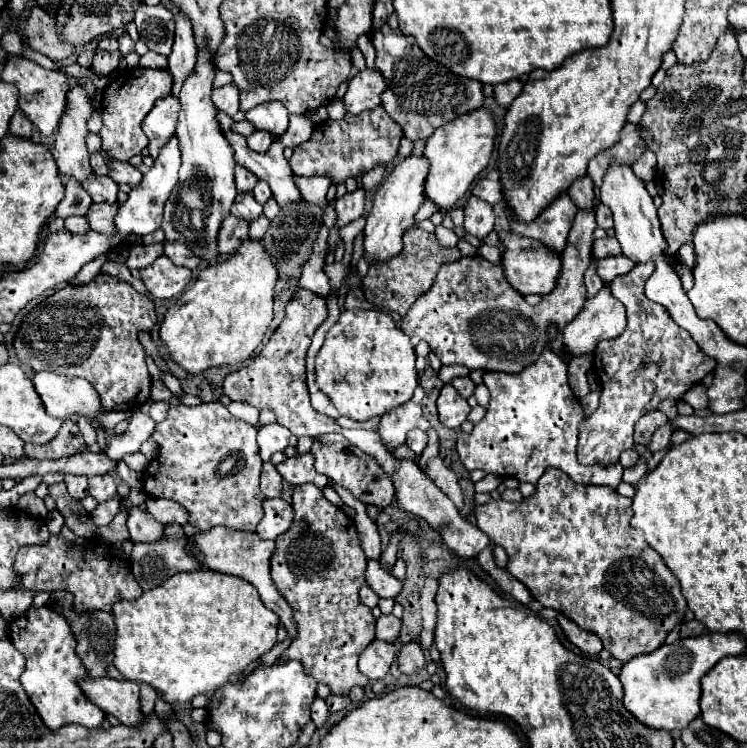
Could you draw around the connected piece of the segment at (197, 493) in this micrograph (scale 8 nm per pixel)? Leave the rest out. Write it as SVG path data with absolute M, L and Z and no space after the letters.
M219 401L197 407L177 405L169 409L165 421L157 423L151 439L159 445L157 459L143 471L143 489L151 497L175 499L189 511L189 523L201 531L223 525L233 531L255 531L263 519L263 493L259 489L261 457L257 447L257 427L235 419Z

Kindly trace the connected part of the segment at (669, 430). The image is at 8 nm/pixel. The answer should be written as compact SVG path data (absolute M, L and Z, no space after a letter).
M671 423L659 427L653 437L651 437L651 443L649 443L649 449L651 451L661 451L661 449L669 449L671 447L671 435L675 433L675 427L671 427Z

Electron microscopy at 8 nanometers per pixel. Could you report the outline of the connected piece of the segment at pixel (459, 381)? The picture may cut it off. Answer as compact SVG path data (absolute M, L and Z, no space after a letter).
M455 377L455 379L451 381L451 385L453 385L465 399L471 397L473 391L475 391L475 383L473 383L469 377Z

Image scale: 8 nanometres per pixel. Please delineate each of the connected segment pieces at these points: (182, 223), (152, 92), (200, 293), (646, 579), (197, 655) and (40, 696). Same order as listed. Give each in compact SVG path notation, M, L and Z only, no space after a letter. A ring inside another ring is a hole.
M203 49L199 51L195 73L187 77L179 95L181 113L179 113L177 137L181 143L183 163L179 169L179 181L175 185L175 191L171 191L165 203L165 217L161 225L169 241L179 241L185 247L191 247L191 251L195 251L195 255L199 255L199 259L205 263L215 263L219 259L217 251L219 227L225 215L231 213L231 205L235 203L237 197L233 181L233 167L235 167L233 149L219 131L219 125L215 121L215 105L211 101L211 89L213 89L213 65L209 61L209 53Z
M127 69L119 73L103 91L101 115L103 115L103 129L101 135L101 149L91 155L91 169L95 175L107 175L107 159L121 159L121 163L129 163L133 155L139 155L147 147L147 135L141 131L143 117L155 107L159 99L171 95L171 75L167 69ZM107 151L107 159L103 153Z
M247 239L231 259L205 267L195 285L187 289L163 317L159 339L167 345L169 357L191 375L251 359L273 319L275 283L277 269L269 261L261 241Z
M549 469L539 479L535 495L521 503L491 499L485 505L477 505L475 519L477 527L487 533L495 545L507 551L507 571L517 577L543 607L561 611L585 631L595 631L603 647L621 663L661 647L669 631L687 611L675 575L663 563L661 555L643 539L643 533L629 525L631 499L621 497L611 487L577 485L567 473Z
M199 569L191 573L175 573L163 585L145 591L135 601L119 601L111 609L115 617L115 647L113 665L125 679L151 685L157 695L169 705L189 703L195 695L213 695L227 681L233 681L241 671L267 653L277 641L279 617L267 609L257 589L233 575Z
M47 607L29 609L11 621L9 631L11 643L27 659L27 667L21 675L21 685L39 711L39 717L43 717L45 727L51 731L59 731L59 727L65 727L69 723L77 723L89 729L101 727L105 713L95 703L91 703L77 685L77 681L87 675L87 671L75 655L75 639L67 627L67 621Z

